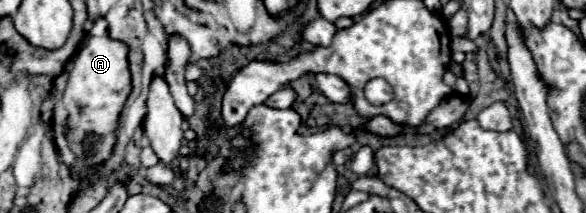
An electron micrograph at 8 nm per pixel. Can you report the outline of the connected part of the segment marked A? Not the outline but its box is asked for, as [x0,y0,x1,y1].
[64,36,130,182]

